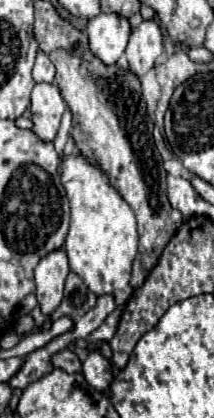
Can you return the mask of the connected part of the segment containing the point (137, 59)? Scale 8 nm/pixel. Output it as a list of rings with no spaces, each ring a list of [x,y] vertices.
[[[155,19],[143,21],[131,31],[127,45],[127,61],[133,73],[143,77],[163,55],[163,33]]]

